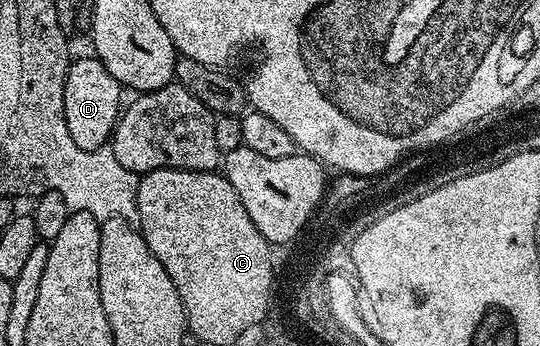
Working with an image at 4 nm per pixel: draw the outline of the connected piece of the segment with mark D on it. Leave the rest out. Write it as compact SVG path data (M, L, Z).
M88 54L68 63L65 78L65 126L69 126L69 134L81 151L95 154L98 148L108 147L121 115L123 95L124 89L117 78L113 78L113 74L109 74L109 70L105 70L105 66L94 55Z

